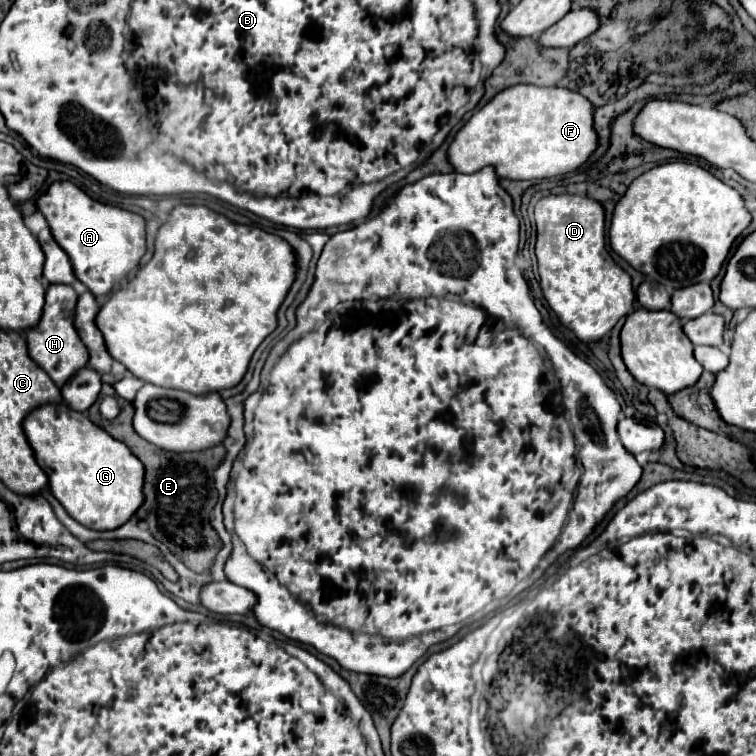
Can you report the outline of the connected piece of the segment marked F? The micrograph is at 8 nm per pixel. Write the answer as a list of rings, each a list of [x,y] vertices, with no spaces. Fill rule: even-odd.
[[[516,84],[498,92],[484,108],[480,108],[454,136],[454,142],[448,148],[448,160],[454,170],[462,174],[474,174],[484,166],[496,166],[500,178],[510,180],[540,180],[560,176],[572,170],[578,170],[598,148],[598,132],[594,128],[594,104],[570,88],[560,86],[532,86]]]

